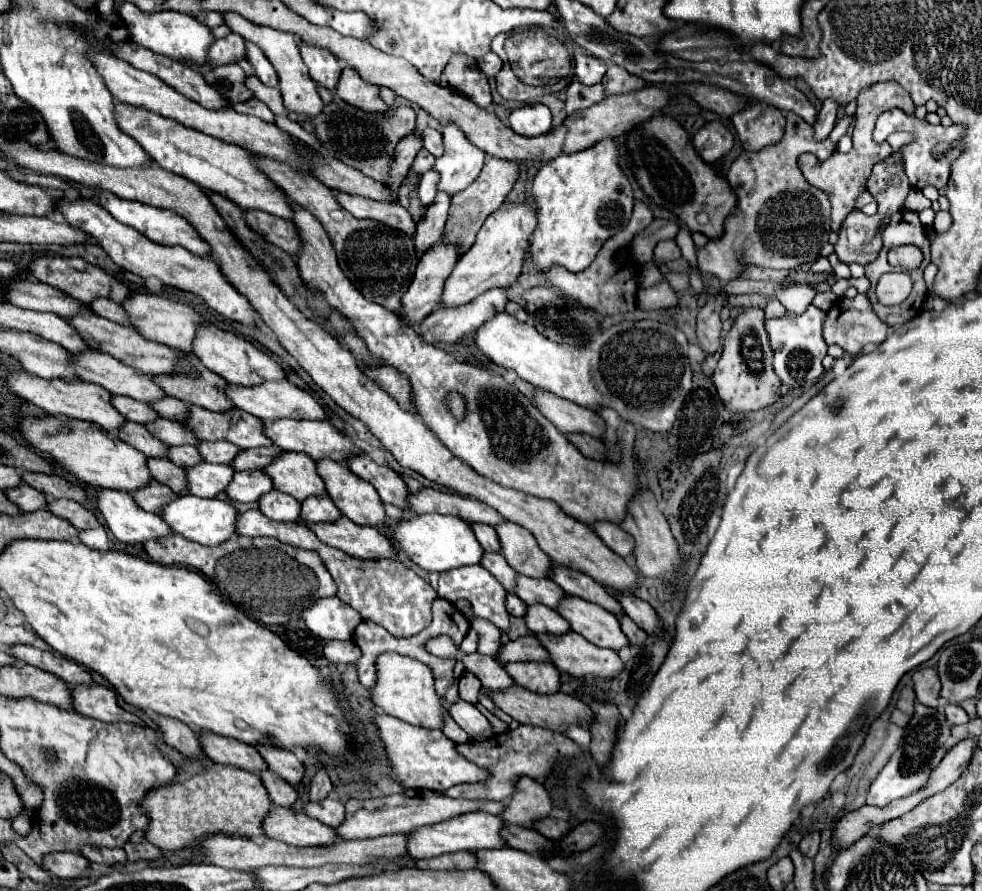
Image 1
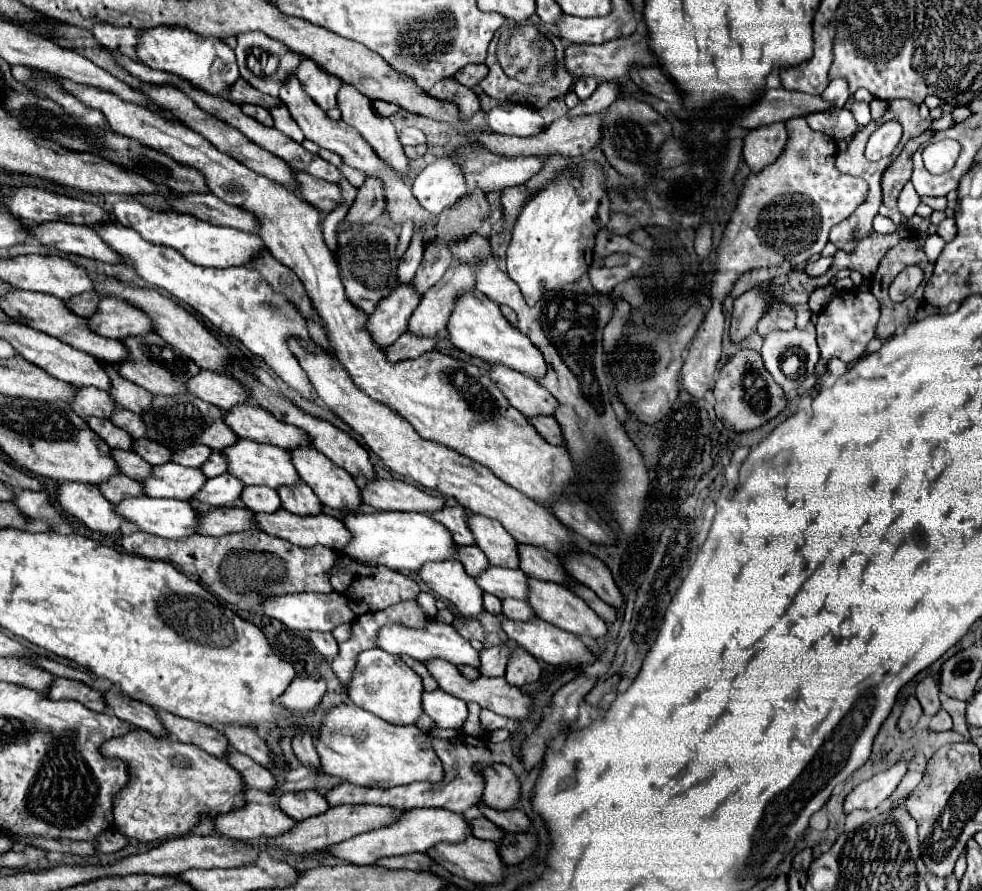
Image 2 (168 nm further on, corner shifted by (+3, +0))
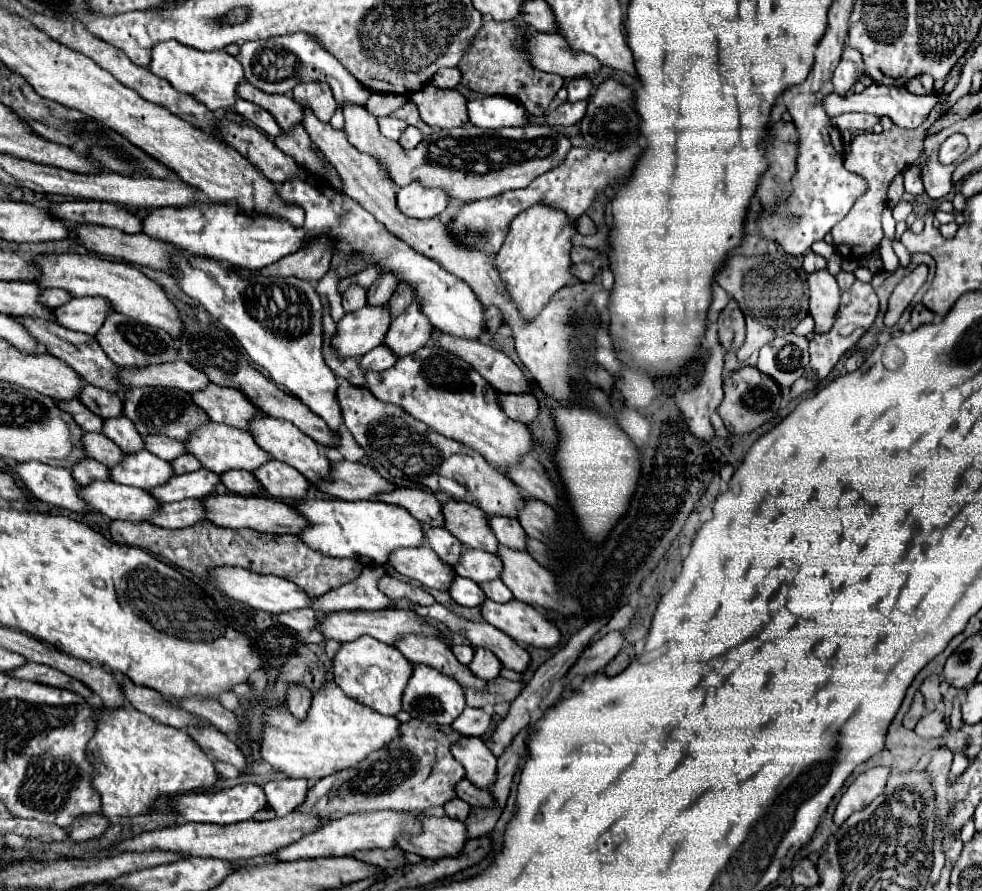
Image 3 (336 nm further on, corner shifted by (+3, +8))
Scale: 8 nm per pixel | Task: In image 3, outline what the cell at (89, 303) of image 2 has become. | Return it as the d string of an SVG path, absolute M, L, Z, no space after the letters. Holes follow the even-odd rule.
M44 289L44 303L48 303L50 307L60 307L64 303L68 303L72 299L72 295L64 289Z

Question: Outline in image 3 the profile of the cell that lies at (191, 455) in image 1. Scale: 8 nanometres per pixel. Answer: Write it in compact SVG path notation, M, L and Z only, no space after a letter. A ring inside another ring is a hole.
M116 417L116 419L106 419L104 421L104 435L112 439L118 447L122 447L126 453L138 453L144 451L144 439L136 431L134 423L130 419Z

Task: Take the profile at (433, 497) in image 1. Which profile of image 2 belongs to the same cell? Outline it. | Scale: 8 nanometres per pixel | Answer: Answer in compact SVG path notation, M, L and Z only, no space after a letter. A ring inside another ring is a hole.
M372 479L360 489L364 505L370 505L376 511L418 511L434 513L442 509L444 499L434 497L426 491L420 491L414 485L396 479Z

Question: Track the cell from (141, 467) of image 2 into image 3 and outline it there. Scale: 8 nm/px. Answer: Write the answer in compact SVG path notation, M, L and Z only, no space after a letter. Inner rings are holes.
M86 433L84 445L88 447L88 455L92 455L92 459L104 463L106 467L116 467L126 457L126 453L120 451L120 447L102 433Z

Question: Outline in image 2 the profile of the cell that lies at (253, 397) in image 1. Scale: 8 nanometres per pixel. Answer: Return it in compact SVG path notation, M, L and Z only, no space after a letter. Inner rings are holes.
M200 371L198 375L186 381L186 393L204 399L220 409L230 409L238 403L254 403L244 387L228 375L220 375L214 371Z

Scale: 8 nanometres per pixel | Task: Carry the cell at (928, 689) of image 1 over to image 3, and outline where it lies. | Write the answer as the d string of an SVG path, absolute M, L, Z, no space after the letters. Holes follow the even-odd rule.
M930 675L930 677L924 679L924 683L920 685L920 693L922 693L924 699L926 699L926 711L934 711L934 709L940 705L940 701L942 701L942 695L940 695L938 685L940 685L940 679L938 679L936 675Z

